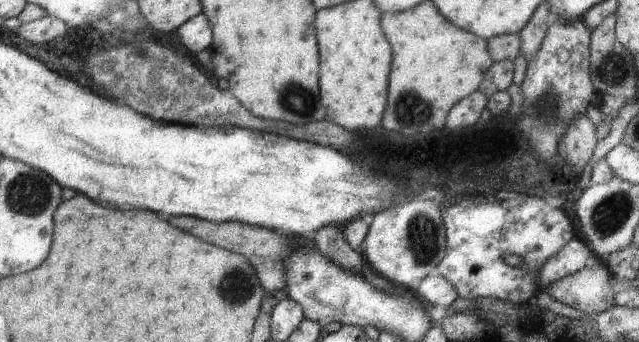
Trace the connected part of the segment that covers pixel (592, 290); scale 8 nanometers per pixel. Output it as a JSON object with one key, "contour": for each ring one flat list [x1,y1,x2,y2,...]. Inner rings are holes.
{"contour":[[604,263,594,270,583,267,550,282,545,292,565,306,594,315,614,305,614,294,608,282,610,278,609,268]]}

